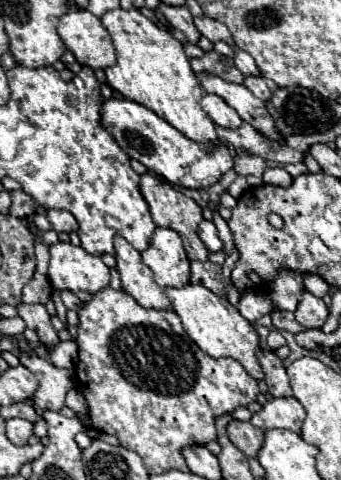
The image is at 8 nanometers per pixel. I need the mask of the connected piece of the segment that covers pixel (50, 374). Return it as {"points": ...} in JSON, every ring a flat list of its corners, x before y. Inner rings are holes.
{"points":[[18,350,20,364,26,366,40,382,40,388,34,396,34,406,40,410,62,410,66,392,77,385,77,378,72,370,56,368,52,362,38,358,28,350]]}

